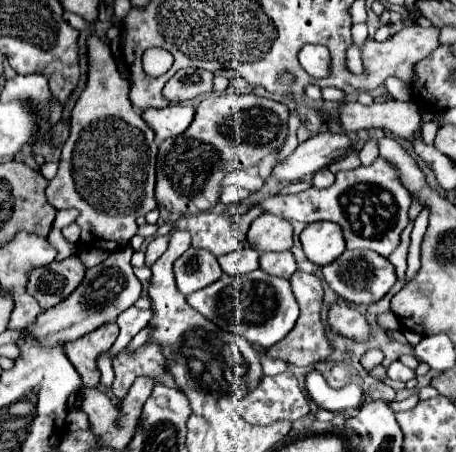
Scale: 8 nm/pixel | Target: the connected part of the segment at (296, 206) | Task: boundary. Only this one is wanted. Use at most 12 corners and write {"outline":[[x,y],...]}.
{"outline":[[378,157],[328,189],[262,199],[272,215],[334,221],[346,249],[388,257],[412,199]]}

